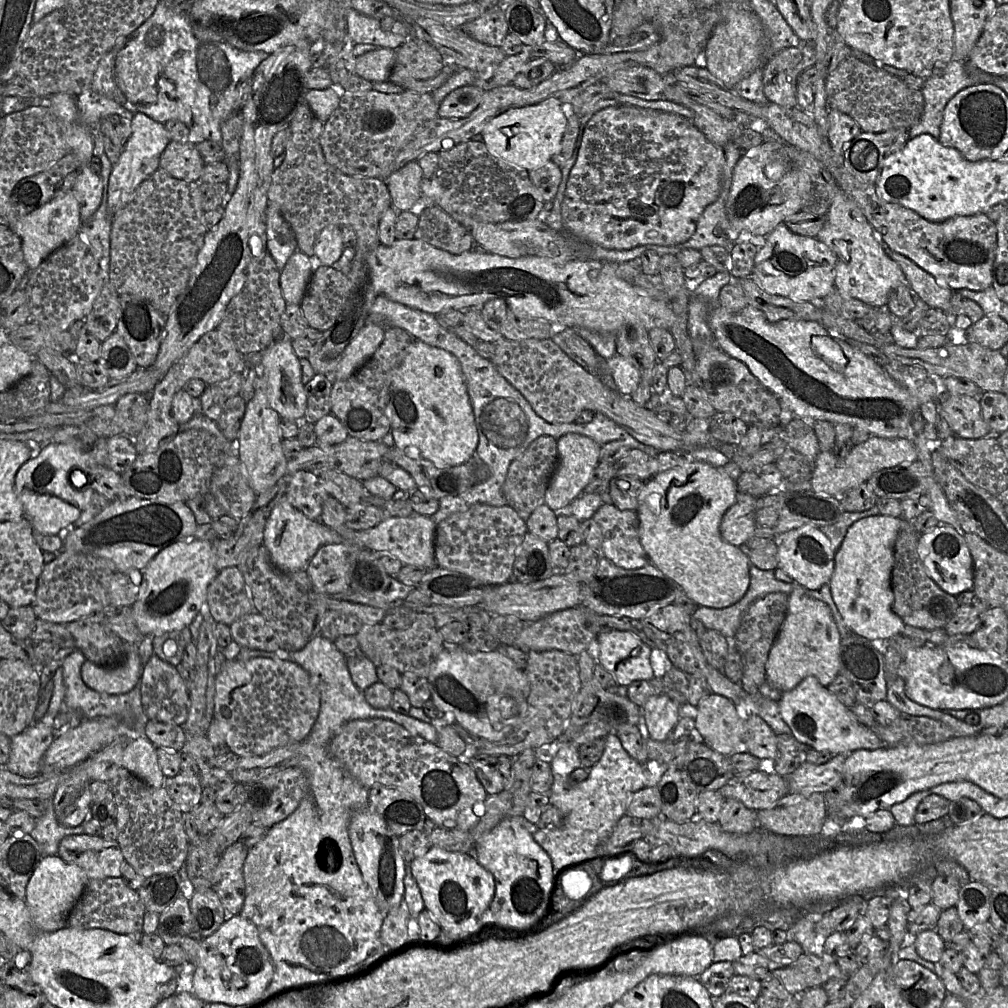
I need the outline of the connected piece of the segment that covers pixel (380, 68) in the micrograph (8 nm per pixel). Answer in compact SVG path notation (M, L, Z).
M378 47L356 57L354 73L372 82L389 80L395 62L395 52L390 48Z

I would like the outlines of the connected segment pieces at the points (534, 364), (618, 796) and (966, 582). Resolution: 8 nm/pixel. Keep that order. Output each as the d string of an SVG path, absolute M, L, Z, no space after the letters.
M503 337L493 344L495 351L490 361L496 370L523 395L533 411L550 424L574 422L582 411L590 410L613 420L634 439L658 453L691 452L701 447L688 443L682 432L674 430L650 409L638 406L630 397L603 384L595 373L590 373L570 359L551 339L512 341Z
M609 733L603 739L605 747L601 758L589 769L588 778L572 788L567 787L567 779L571 772L581 767L578 747L573 741L569 741L561 744L555 754L544 753L553 775L553 784L548 793L549 804L560 811L563 823L554 828L531 830L533 839L550 856L557 874L597 855L619 819L627 815L632 796L650 787L649 782L653 775L651 766L629 756L615 733Z
M939 525L920 534L918 554L927 575L946 593L957 596L974 585L973 559L964 534L947 525Z

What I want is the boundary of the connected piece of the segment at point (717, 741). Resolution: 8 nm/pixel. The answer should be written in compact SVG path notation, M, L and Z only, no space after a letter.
M710 693L701 700L697 711L695 734L701 741L725 756L747 752L743 715L734 702Z

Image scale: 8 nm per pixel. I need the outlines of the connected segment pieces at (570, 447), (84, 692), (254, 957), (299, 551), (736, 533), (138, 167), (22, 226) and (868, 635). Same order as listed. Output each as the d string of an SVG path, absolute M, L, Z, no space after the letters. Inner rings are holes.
M568 433L560 437L557 440L558 463L545 492L544 504L554 511L565 507L580 496L599 464L600 450L600 445L582 435Z
M75 649L66 656L63 664L63 679L65 683L64 707L68 714L69 729L76 728L85 718L95 718L99 716L117 716L128 721L135 735L142 735L146 723L149 721L141 703L141 685L138 682L135 687L125 694L106 694L98 692L88 687L82 679L81 667L86 661L84 654Z
M240 914L227 916L224 923L200 942L193 973L193 995L211 1003L245 1006L262 997L274 974L274 964L261 942L257 927Z
M283 496L272 509L264 529L262 545L277 569L292 574L305 569L317 550L327 544L344 542L343 537L321 522L307 518Z
M739 492L736 502L726 511L720 522L722 538L734 545L741 546L756 529L754 508L758 497Z
M134 113L131 119L131 135L121 156L113 165L108 183L108 211L114 215L132 198L139 185L159 169L161 154L171 142L165 125L147 113Z
M71 190L64 192L32 213L12 222L10 228L21 240L24 260L29 271L34 270L51 253L80 233L79 202Z
M875 515L862 518L850 526L835 553L834 570L829 581L832 598L852 633L869 641L887 641L905 626L902 619L893 611L894 595L891 587L894 547L902 523L902 517Z

